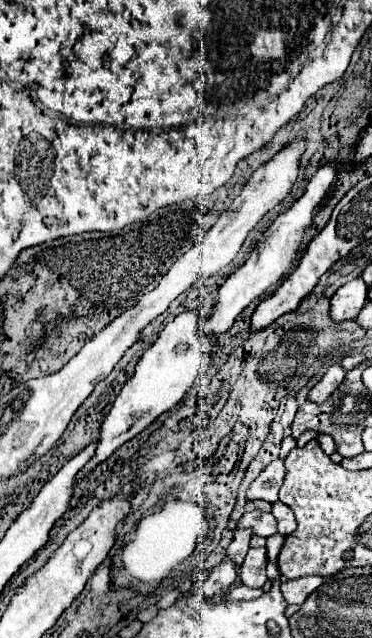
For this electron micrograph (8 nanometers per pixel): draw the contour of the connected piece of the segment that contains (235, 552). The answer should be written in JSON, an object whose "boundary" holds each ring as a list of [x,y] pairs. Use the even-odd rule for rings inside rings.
{"boundary":[[[235,529],[235,537],[227,549],[227,557],[231,561],[235,561],[237,565],[241,565],[241,561],[245,559],[245,555],[249,551],[251,535],[253,535],[253,529]]]}

